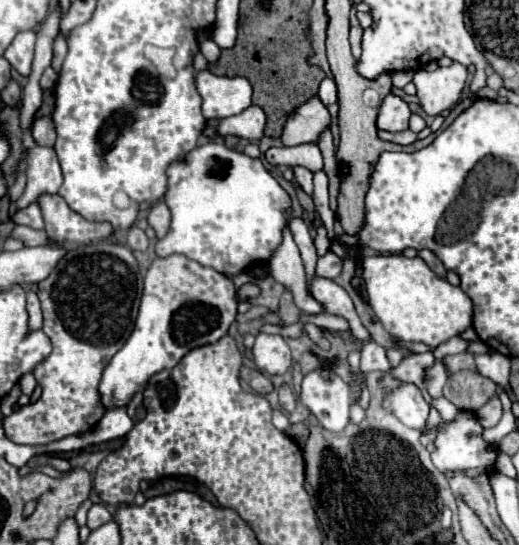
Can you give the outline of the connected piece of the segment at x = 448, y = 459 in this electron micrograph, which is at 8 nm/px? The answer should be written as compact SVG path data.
M460 411L456 415L456 419L434 441L434 445L436 445L436 451L432 453L434 465L442 473L452 471L452 469L462 469L464 473L468 473L472 477L476 477L482 469L490 469L496 461L496 449L486 445L486 441L482 439L480 433L482 433L482 427L480 427L478 419L468 411Z

